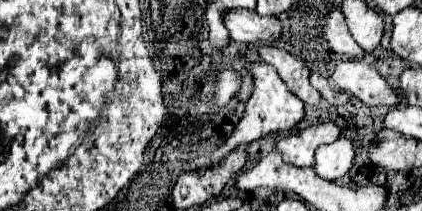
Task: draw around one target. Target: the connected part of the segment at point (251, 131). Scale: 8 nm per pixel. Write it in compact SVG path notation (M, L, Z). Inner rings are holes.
M253 62L249 66L249 72L253 76L253 94L245 106L245 114L241 118L241 122L235 126L233 134L229 136L227 142L223 142L211 156L201 156L197 160L193 160L189 164L189 168L199 168L199 166L209 166L219 162L221 158L225 158L233 148L241 146L241 144L249 144L269 132L277 132L277 130L289 130L293 128L301 118L303 118L303 102L297 100L295 94L289 92L289 88L285 86L285 82L279 78L277 70L273 70L273 66L265 64L265 62Z

